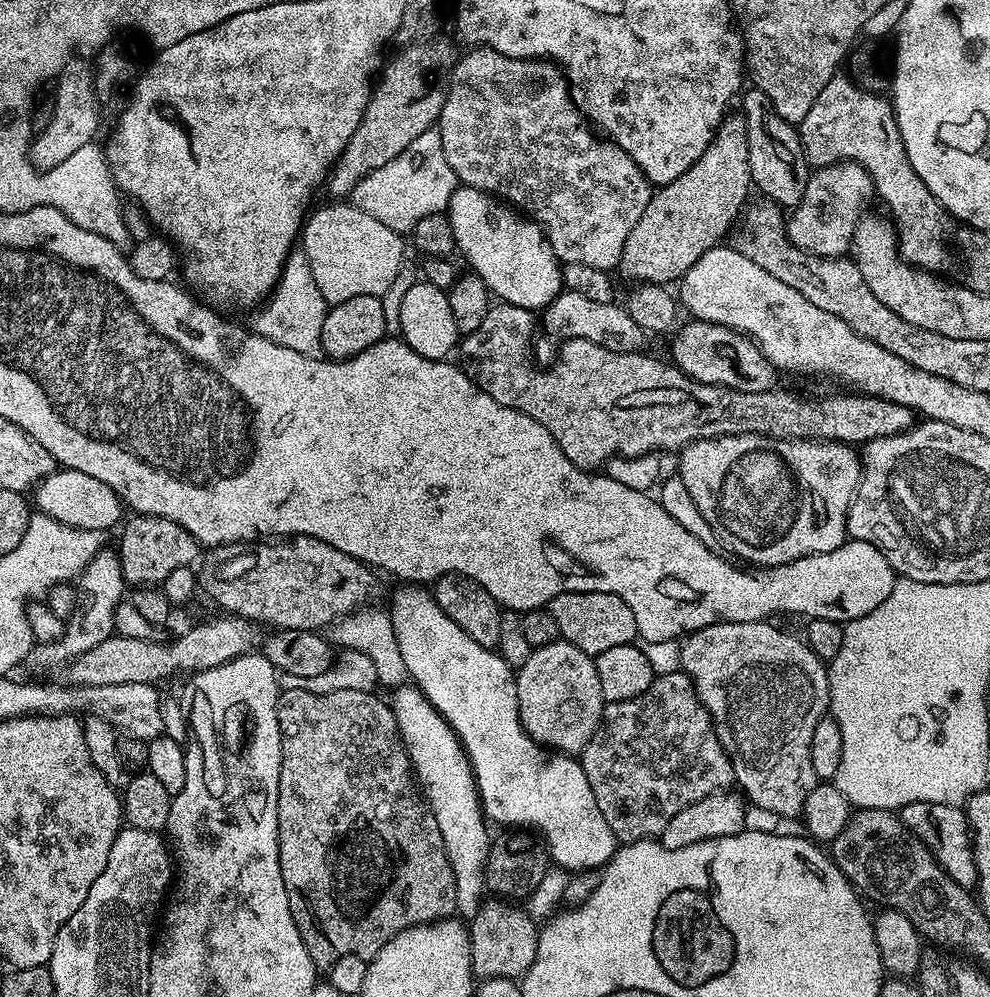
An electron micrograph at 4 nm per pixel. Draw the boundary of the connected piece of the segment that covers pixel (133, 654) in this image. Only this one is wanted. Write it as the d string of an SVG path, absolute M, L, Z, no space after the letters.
M222 614L210 624L198 624L169 646L161 641L140 641L117 634L71 661L67 680L73 687L126 685L133 682L156 684L180 672L195 674L229 664L239 656L255 653L263 645L266 632L261 625L240 616Z

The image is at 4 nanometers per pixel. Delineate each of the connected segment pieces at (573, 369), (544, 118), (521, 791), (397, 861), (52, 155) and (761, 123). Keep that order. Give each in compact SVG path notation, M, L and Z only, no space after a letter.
M493 303L486 318L482 318L482 323L478 325L478 330L467 333L459 341L459 367L483 392L490 394L494 402L502 402L502 406L510 406L534 418L534 422L542 422L542 426L554 434L562 454L566 454L574 466L585 470L603 469L609 460L616 457L635 458L659 452L675 453L696 440L714 440L718 436L737 436L749 432L759 436L773 436L779 440L834 440L842 444L863 446L883 436L906 432L914 424L912 409L896 404L893 400L882 400L879 396L848 394L852 396L803 400L792 392L779 390L743 392L723 388L721 384L703 384L677 370L671 362L663 364L640 352L606 350L606 346L598 346L598 342L586 342L586 338L565 339L559 345L554 363L541 370L530 357L530 349L534 344L532 331L538 328L532 316L533 313L522 306Z
M476 46L468 50L465 56L463 53L457 59L456 66L450 73L450 80L448 97L442 106L442 114L438 121L438 131L442 138L442 154L446 154L446 162L450 162L450 170L454 170L457 181L463 187L477 188L483 192L495 194L501 201L515 206L521 213L527 214L535 220L540 225L540 229L544 231L544 236L550 242L557 260L564 264L582 262L582 266L594 266L603 272L615 269L622 258L622 246L626 246L626 238L630 238L630 230L634 230L638 218L642 218L642 210L646 210L654 188L648 183L648 179L644 177L640 167L622 149L616 144L605 142L593 131L584 113L576 107L576 101L572 99L572 89L568 83L568 77L564 75L560 65L551 60L510 58L498 54L493 48Z
M400 586L392 596L390 615L394 634L398 637L398 650L402 650L402 662L406 662L411 683L420 689L434 710L446 718L468 755L485 817L493 825L509 824L508 828L512 830L537 828L546 841L551 863L557 869L569 874L603 869L618 847L616 836L610 826L606 826L602 810L598 810L594 790L590 790L582 766L574 763L568 754L561 761L548 763L541 745L524 732L518 710L516 672L512 665L500 657L499 651L478 646L478 642L474 642L474 638L470 638L470 634L466 634L466 630L462 630L462 626L453 622L442 606L438 606L427 587Z
M306 690L281 691L280 701L276 704L276 717L280 727L280 749L282 750L282 762L280 763L280 781L278 782L278 842L280 843L280 869L282 870L282 882L286 886L286 898L290 898L290 914L302 934L302 942L310 954L310 958L317 966L317 969L327 970L331 968L338 958L346 958L346 954L354 954L358 958L369 961L376 956L388 942L394 939L400 932L408 928L415 928L418 924L435 924L438 920L447 920L456 912L456 887L454 886L454 870L448 857L446 846L442 842L442 830L438 830L438 822L434 818L427 800L424 799L418 781L412 771L412 759L408 757L408 751L404 740L398 731L398 722L392 713L391 703L379 700L378 695L362 690L336 690L334 693L316 694L308 693Z
M65 71L56 82L56 96L52 119L44 130L37 133L30 150L32 163L41 171L61 165L82 146L93 143L100 126L100 103L102 98L96 89L95 77L86 72Z
M755 90L745 91L742 96L742 115L748 124L748 149L750 150L750 174L753 185L760 188L761 197L777 206L792 210L803 196L806 172L796 165L804 160L804 147L800 144L800 133L772 109L766 94Z

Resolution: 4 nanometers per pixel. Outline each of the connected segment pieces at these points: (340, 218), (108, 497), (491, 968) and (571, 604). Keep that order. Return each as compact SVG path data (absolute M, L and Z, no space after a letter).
M351 202L328 203L332 204L317 212L315 209L305 219L302 229L302 251L310 262L310 274L318 282L325 305L341 304L359 296L383 297L405 267L405 237L382 226L378 218L370 218L370 214Z
M73 468L57 470L51 476L40 481L34 489L36 504L43 515L57 520L70 528L82 530L98 530L107 533L116 523L121 523L120 515L126 509L118 494L106 486L106 482L98 482L98 478L90 478L90 474L82 474Z
M488 898L481 903L468 928L472 975L477 981L504 978L519 981L530 970L538 954L540 928L519 903Z
M567 592L554 597L546 608L551 612L554 622L558 622L561 637L593 658L602 654L602 650L633 643L638 636L634 610L630 610L630 606L626 606L626 602L614 594Z

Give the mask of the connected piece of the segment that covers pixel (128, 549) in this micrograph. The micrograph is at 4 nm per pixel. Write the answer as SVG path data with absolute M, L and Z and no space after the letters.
M136 514L128 525L123 525L124 533L120 536L121 572L124 583L128 586L160 586L174 570L195 565L202 552L202 546L176 520Z

